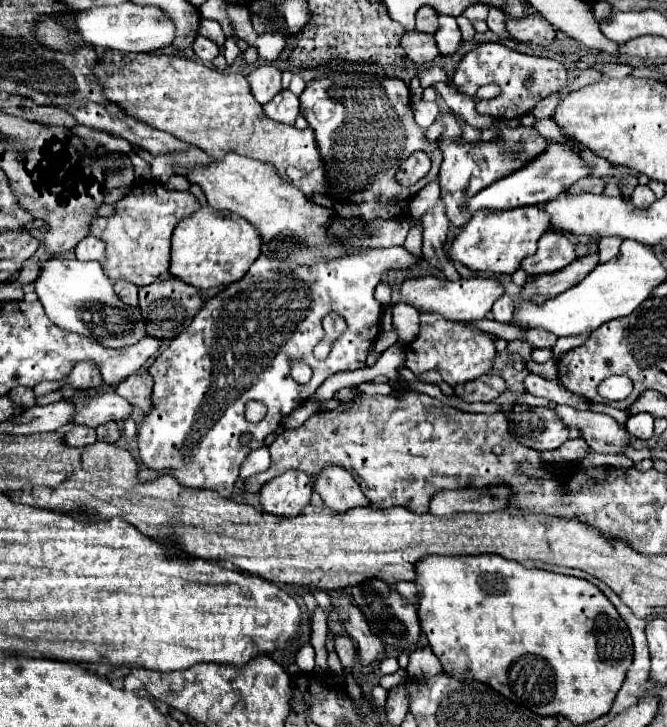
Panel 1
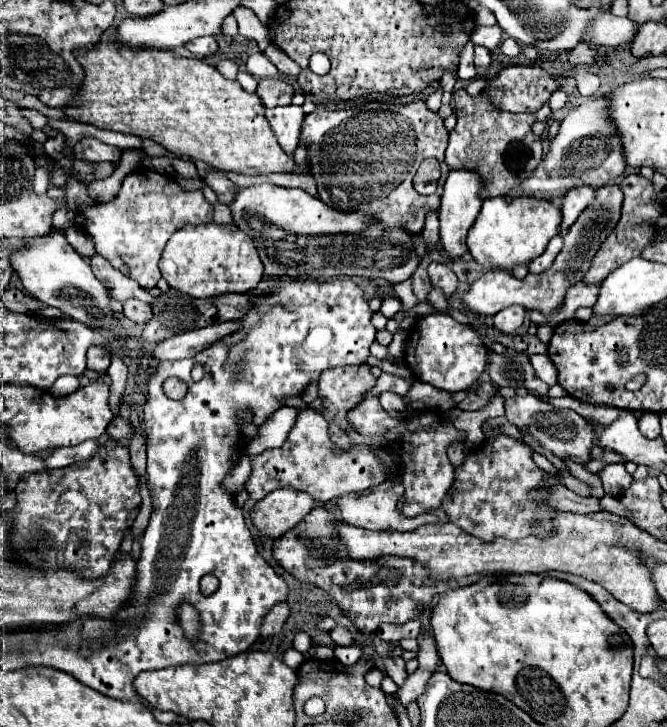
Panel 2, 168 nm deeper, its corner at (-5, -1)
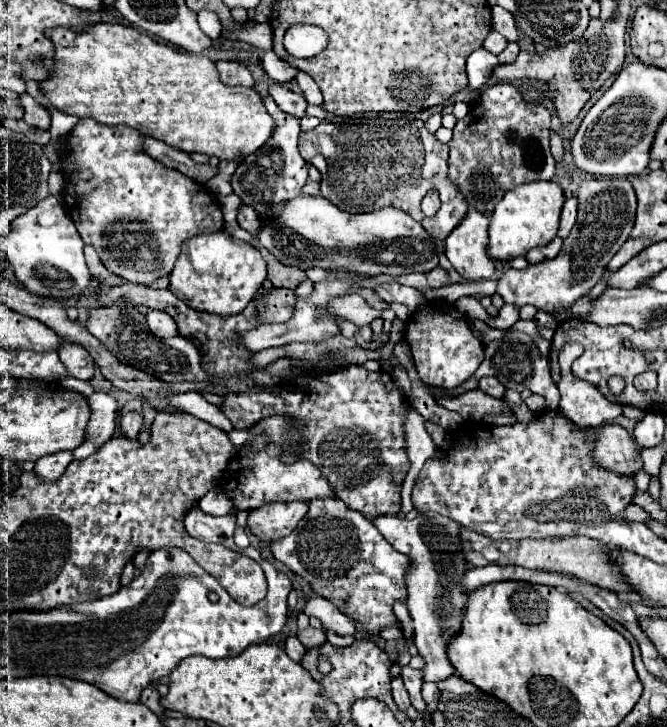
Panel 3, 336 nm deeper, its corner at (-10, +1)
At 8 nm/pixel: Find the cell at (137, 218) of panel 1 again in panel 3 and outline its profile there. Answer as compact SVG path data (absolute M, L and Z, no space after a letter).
M81 119L69 133L61 157L69 165L63 173L63 199L79 235L85 243L97 249L103 265L111 273L127 281L151 285L155 279L171 273L183 239L223 229L219 203L215 203L197 181L151 159L143 151L143 135L139 131L131 131L129 127L107 127L93 119Z

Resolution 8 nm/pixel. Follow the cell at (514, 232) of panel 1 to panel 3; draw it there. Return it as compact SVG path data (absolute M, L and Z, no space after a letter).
M533 181L523 183L503 195L491 213L489 223L489 245L487 251L497 261L511 261L513 257L527 255L535 247L547 245L559 229L559 215L565 203L563 191L555 181Z

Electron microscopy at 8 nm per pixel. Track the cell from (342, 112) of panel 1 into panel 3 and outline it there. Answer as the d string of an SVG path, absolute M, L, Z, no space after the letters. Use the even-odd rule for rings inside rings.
M421 119L393 127L321 121L313 131L303 131L299 135L299 151L309 165L319 169L321 195L347 213L369 213L381 207L397 207L419 221L427 233L439 241L443 241L465 215L467 203L447 173L449 145L429 133ZM359 163L399 163L399 171L393 171L393 175L375 175L367 173ZM433 187L441 193L441 209L437 215L425 217L421 199Z

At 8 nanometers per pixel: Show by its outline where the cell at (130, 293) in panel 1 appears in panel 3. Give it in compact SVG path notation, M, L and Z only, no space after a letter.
M149 311L147 313L147 327L153 331L157 337L175 337L177 335L177 323L173 321L171 315L163 311Z

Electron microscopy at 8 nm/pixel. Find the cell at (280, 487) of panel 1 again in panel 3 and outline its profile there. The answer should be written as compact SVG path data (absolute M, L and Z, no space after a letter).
M291 501L291 503L265 503L259 509L249 511L247 525L249 529L265 541L287 537L297 523L307 515L309 505L305 501Z

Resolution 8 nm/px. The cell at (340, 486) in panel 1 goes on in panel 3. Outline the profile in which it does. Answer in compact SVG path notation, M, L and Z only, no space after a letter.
M389 513L371 517L371 523L397 551L403 551L415 559L415 567L411 567L411 575L407 575L407 609L415 627L413 643L419 655L425 659L423 679L447 679L455 673L445 655L447 639L459 629L463 603L467 603L467 591L459 587L459 575L463 575L463 571L469 567L463 563L463 555L459 555L459 523L443 515L415 515L413 519L407 519Z

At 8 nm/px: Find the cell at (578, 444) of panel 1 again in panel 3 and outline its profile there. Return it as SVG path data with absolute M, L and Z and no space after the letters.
M629 505L629 507L625 507L625 511L623 511L623 519L629 521L629 523L635 523L635 521L647 521L647 519L649 519L649 513L643 511L643 509L637 507L637 505Z

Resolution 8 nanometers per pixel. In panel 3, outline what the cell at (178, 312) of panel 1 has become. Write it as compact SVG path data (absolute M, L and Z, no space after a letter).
M263 287L255 305L257 319L261 323L283 323L291 317L297 295L283 287Z

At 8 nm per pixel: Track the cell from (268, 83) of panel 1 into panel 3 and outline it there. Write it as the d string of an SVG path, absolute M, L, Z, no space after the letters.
M273 83L269 85L269 95L273 97L273 101L277 103L277 107L285 113L291 113L295 117L303 117L305 115L305 107L307 107L307 101L301 93L295 93L291 89L287 89L283 83Z

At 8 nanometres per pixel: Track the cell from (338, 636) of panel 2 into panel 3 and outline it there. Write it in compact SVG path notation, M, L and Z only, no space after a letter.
M313 595L313 597L307 601L307 605L305 605L305 615L309 615L309 617L313 615L313 617L321 619L321 623L323 623L325 629L335 631L335 633L341 635L341 637L345 637L345 635L355 635L355 631L357 631L357 629L355 629L355 623L353 623L347 615L339 613L331 601L327 601L327 599L319 597L319 595Z

